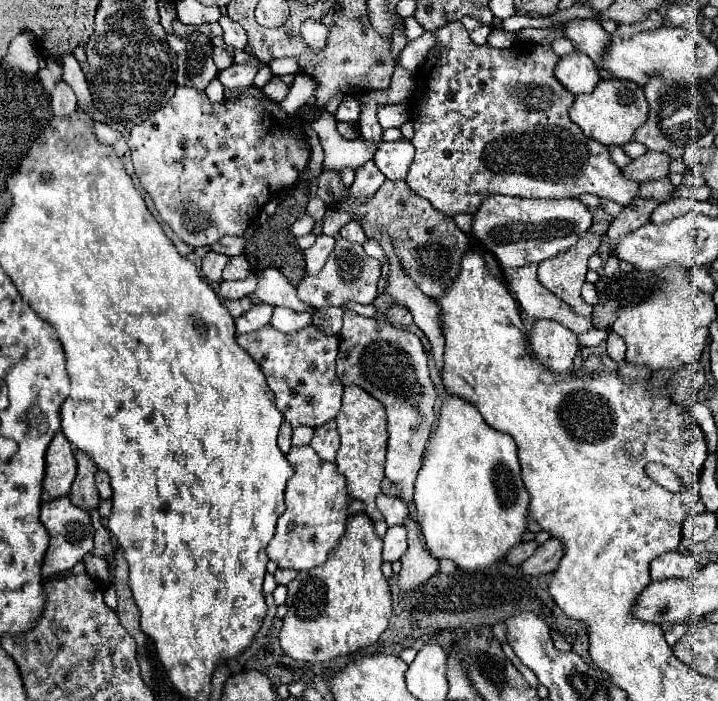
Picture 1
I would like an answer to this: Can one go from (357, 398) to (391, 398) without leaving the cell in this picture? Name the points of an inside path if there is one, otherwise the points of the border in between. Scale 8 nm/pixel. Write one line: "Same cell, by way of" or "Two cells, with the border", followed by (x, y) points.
Two cells, with the border (344, 386), (358, 385), (385, 406), (389, 434), (386, 467), (384, 470), (385, 478)

